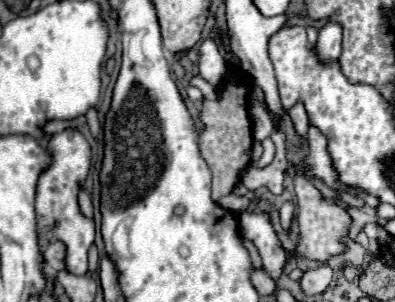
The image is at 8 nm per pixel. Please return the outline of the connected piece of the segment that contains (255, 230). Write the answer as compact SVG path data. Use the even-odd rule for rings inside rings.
M268 213L242 215L240 217L240 233L242 233L242 237L250 239L258 247L262 261L264 261L264 271L272 279L278 279L284 273L286 255L284 255L284 249L280 247L280 241L272 229Z

